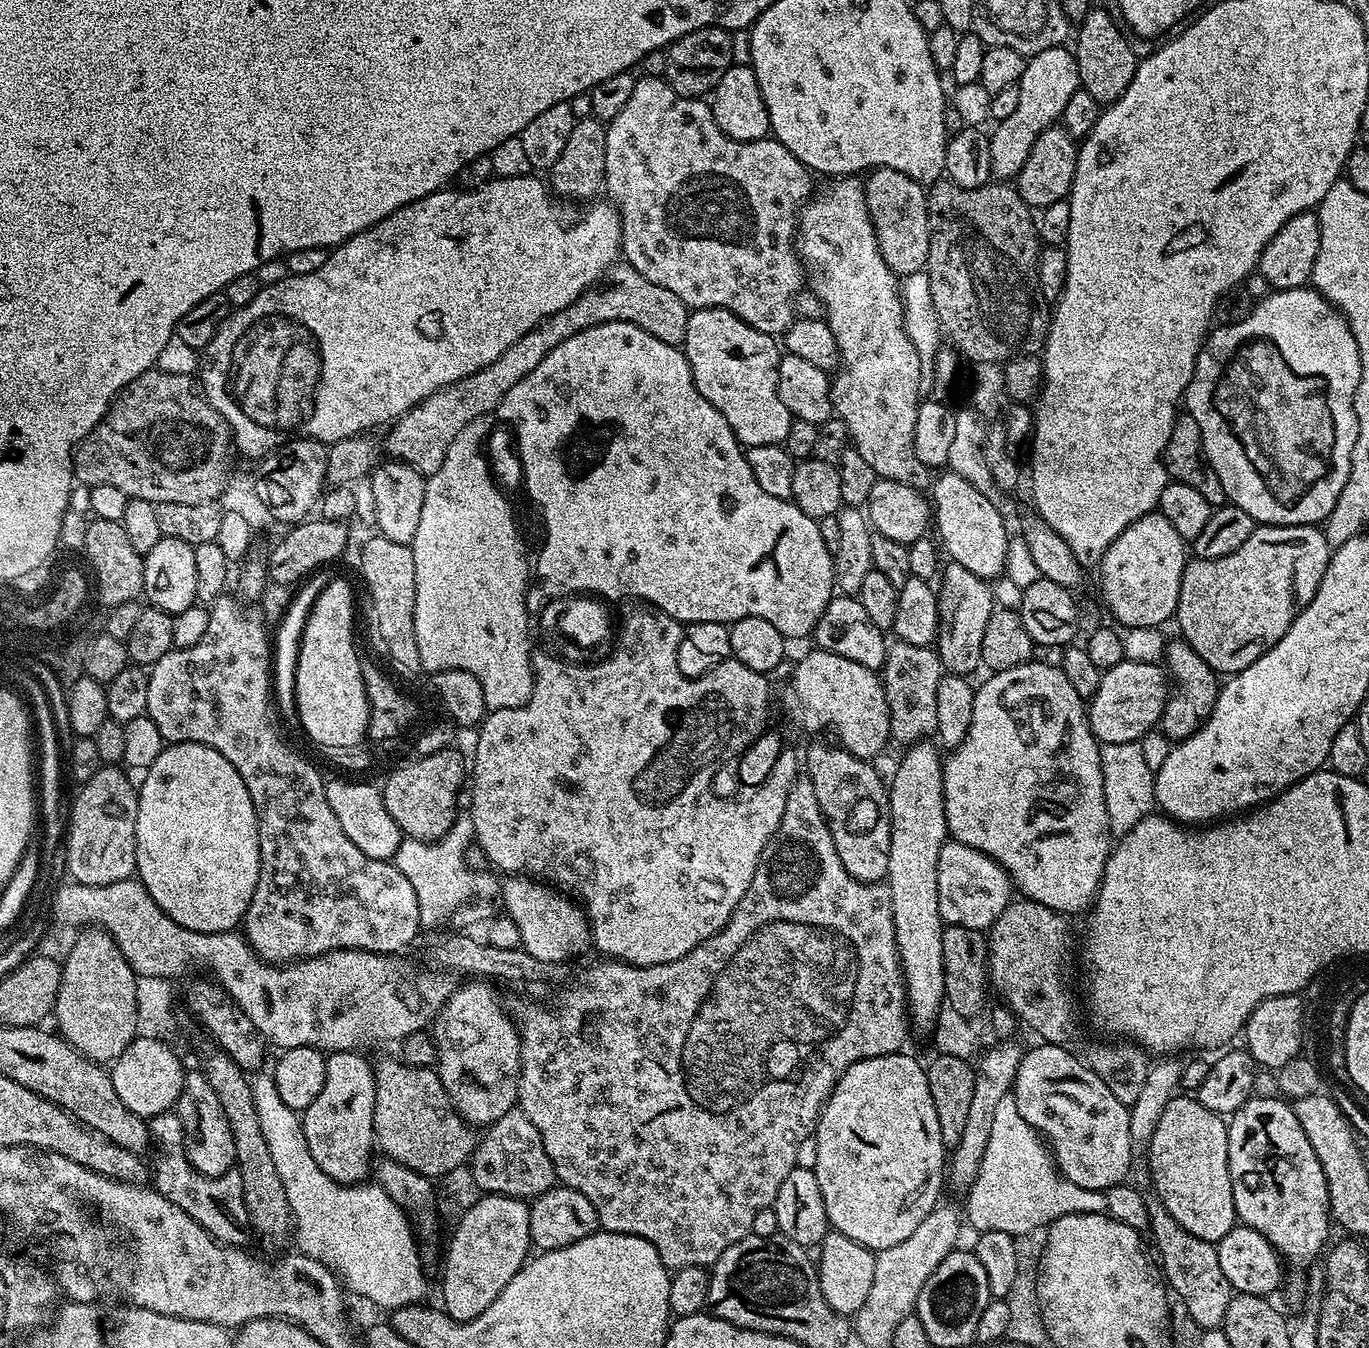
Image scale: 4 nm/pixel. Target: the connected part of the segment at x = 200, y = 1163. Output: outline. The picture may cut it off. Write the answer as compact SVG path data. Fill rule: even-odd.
M189 1071L184 1077L184 1085L176 1099L175 1114L180 1120L179 1131L184 1132L182 1143L188 1160L197 1172L204 1176L225 1176L233 1171L236 1163L234 1154L234 1134L230 1134L230 1122L218 1102L218 1094L206 1082L203 1071Z

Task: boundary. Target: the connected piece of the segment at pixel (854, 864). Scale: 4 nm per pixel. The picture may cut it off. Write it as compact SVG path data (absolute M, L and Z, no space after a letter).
M812 745L806 754L806 778L814 786L819 808L827 819L834 848L842 866L856 881L881 883L888 875L892 823L887 787L869 761L857 758L843 747Z

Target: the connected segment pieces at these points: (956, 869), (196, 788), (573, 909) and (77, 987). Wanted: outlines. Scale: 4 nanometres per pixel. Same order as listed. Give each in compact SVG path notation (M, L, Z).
M949 839L938 858L938 910L945 925L987 930L1014 899L1014 885L1008 872L986 854Z
M168 744L158 758L143 773L144 781L138 784L138 822L136 823L136 870L135 875L146 886L150 898L154 898L156 905L167 916L174 918L184 928L195 932L230 932L243 921L246 910L250 906L250 898L254 898L254 890L258 886L258 874L260 873L260 835L258 834L258 821L254 802L250 798L250 790L246 790L246 782L214 750L205 744Z
M512 874L499 885L498 896L504 899L503 910L513 920L525 952L542 962L572 962L592 944L588 913L571 895L557 890L551 883L523 874Z
M92 926L83 929L77 936L61 963L58 998L52 1016L59 1035L73 1048L90 1060L108 1064L115 1061L139 1033L138 977L118 950L117 943L104 929Z

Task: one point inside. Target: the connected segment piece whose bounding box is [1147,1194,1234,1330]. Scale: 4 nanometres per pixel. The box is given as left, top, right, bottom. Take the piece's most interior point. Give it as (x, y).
(1191, 1269)

